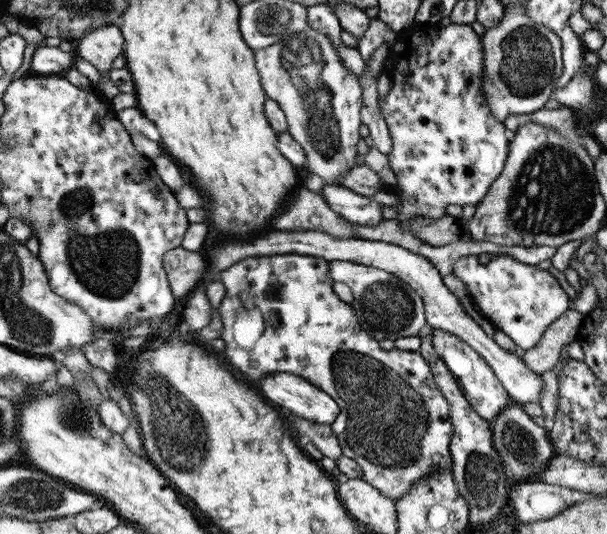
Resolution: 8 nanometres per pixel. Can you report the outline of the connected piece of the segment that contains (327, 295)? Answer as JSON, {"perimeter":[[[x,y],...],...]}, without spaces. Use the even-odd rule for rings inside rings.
{"perimeter":[[[275,254],[265,256],[253,256],[242,259],[236,265],[229,267],[226,271],[220,273],[221,278],[218,280],[226,286],[226,297],[219,305],[221,310],[223,331],[221,338],[225,341],[225,351],[223,357],[227,360],[227,364],[233,365],[233,369],[237,369],[245,379],[249,381],[259,381],[261,377],[269,375],[269,373],[287,372],[301,377],[307,378],[310,382],[319,386],[319,389],[326,390],[334,400],[341,406],[338,419],[331,424],[333,435],[339,438],[343,455],[353,459],[362,469],[361,479],[369,482],[376,489],[382,491],[386,497],[389,497],[396,503],[401,497],[405,497],[411,485],[417,481],[426,479],[426,477],[434,476],[434,473],[442,473],[447,465],[450,465],[453,455],[450,453],[450,443],[454,437],[454,423],[452,414],[447,400],[441,393],[439,387],[433,380],[433,374],[429,370],[429,365],[423,359],[422,354],[416,351],[401,351],[401,349],[392,348],[391,351],[383,351],[377,343],[377,338],[369,334],[362,328],[358,321],[358,315],[355,313],[354,306],[344,302],[342,298],[334,292],[333,278],[330,276],[330,263],[326,258],[313,257],[307,254]],[[273,317],[277,321],[281,321],[283,327],[273,326]]]}

